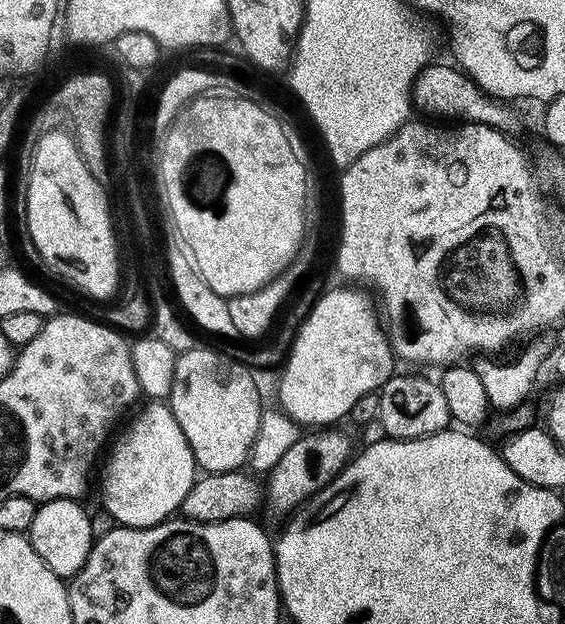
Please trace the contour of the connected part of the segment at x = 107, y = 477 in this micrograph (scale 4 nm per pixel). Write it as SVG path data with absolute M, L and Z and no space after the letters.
M149 402L113 448L101 476L101 504L126 528L150 528L170 519L199 476L197 459L165 402Z

